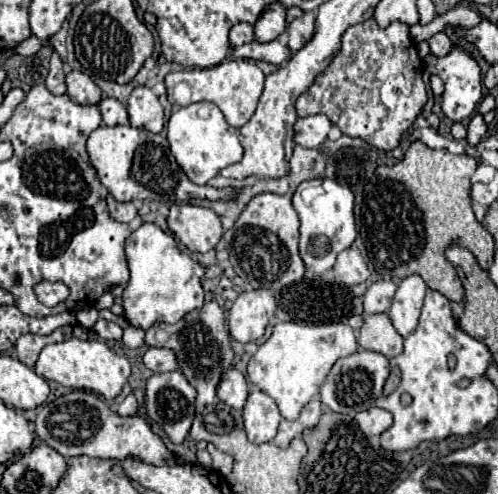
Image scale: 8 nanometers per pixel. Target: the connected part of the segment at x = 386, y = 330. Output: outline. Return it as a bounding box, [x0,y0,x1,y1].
[358,313,404,359]

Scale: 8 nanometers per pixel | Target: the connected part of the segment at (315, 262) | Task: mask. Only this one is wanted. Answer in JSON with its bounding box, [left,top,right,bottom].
[292,179,356,275]

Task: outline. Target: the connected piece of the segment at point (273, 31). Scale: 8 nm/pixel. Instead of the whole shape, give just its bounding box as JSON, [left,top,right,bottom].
[254,1,286,43]

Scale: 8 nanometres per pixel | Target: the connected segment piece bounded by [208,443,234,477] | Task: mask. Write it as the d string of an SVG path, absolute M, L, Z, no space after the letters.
M208 443L208 453L212 455L212 467L214 467L214 471L220 473L222 477L226 477L232 471L234 459L228 453L224 453L224 451L218 451L212 443Z

